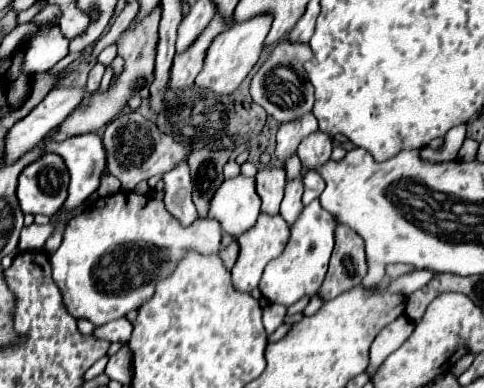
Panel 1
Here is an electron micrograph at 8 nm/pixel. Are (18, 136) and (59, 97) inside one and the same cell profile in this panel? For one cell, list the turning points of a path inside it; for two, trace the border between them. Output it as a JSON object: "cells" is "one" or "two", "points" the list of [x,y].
{"cells":"one","points":[[43,123]]}

